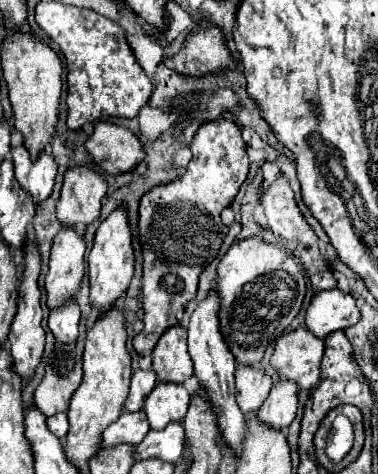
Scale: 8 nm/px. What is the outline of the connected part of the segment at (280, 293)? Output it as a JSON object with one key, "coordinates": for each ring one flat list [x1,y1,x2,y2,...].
{"coordinates":[[252,236,236,242,220,260,216,292,220,298,220,332,240,366,235,372,236,402,246,414,258,412,270,394,272,380,262,368,252,364,262,360,264,350,300,312,306,294,304,276,288,250]]}

